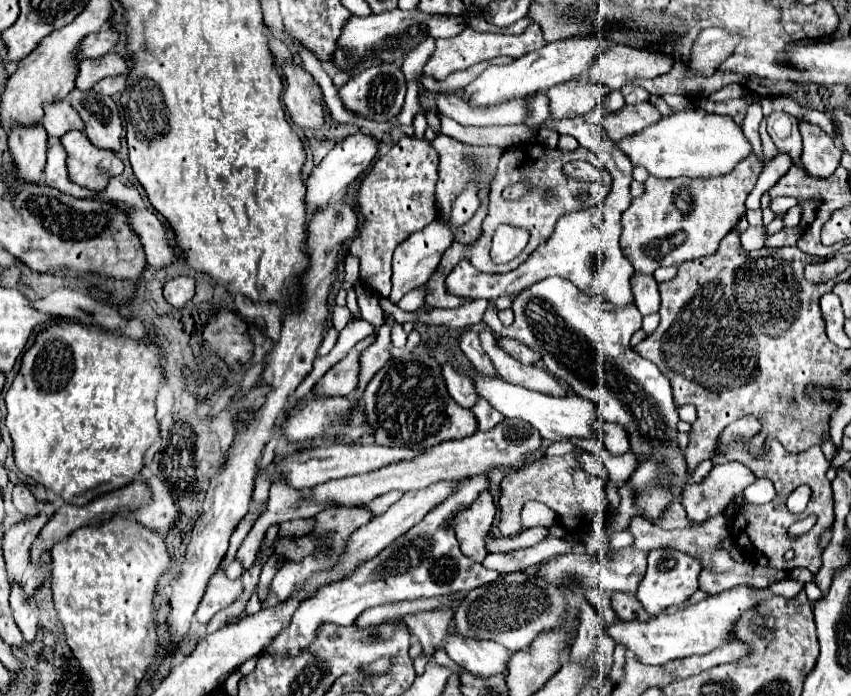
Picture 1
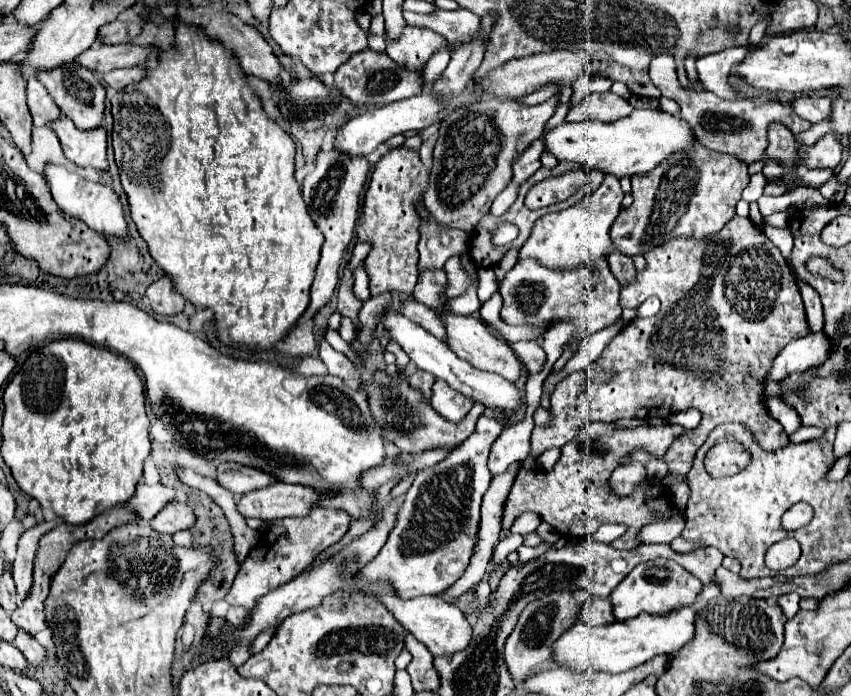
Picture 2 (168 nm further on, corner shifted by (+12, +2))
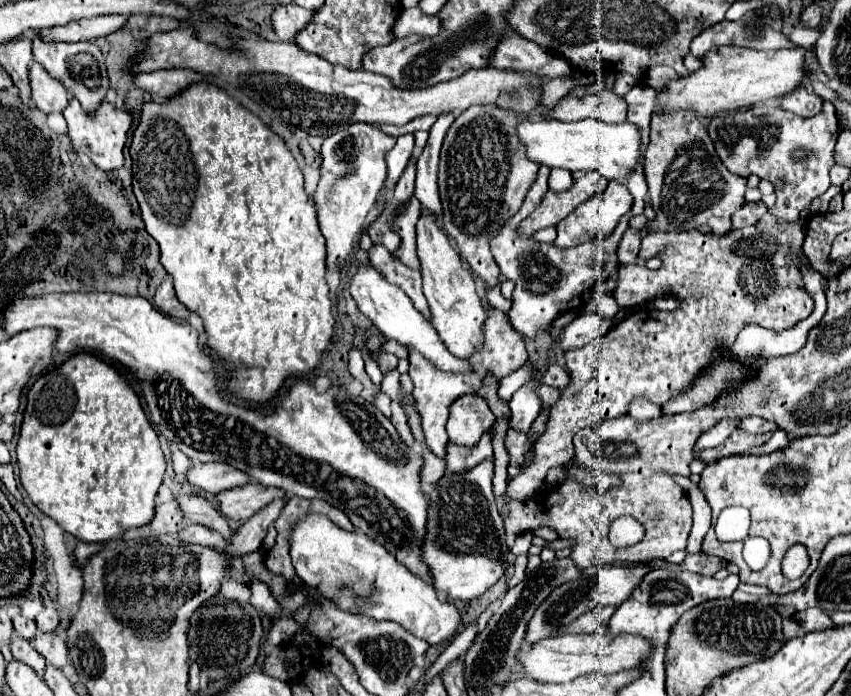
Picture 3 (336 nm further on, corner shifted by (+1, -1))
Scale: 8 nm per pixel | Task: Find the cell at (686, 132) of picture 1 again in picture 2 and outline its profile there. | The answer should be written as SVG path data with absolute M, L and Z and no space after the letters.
M634 110L630 116L610 124L590 120L566 122L544 134L544 138L546 150L552 152L558 160L578 162L586 168L598 168L618 178L652 172L674 152L692 150L698 140L686 120L682 120L678 114L670 114L664 110Z

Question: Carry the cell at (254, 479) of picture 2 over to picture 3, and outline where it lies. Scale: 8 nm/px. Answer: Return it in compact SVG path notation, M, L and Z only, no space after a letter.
M197 463L187 471L187 481L193 487L215 495L217 491L225 491L225 487L237 487L243 481L247 483L249 477L243 471L229 467L227 463Z

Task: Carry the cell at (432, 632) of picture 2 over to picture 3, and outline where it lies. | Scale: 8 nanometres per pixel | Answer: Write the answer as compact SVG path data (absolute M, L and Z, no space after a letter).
M305 515L293 525L289 543L293 567L303 585L309 589L317 587L317 593L333 601L341 611L397 621L431 645L439 645L453 637L459 625L455 605L439 601L433 585L409 575L409 571L405 571L385 547L369 539L365 533L345 531L327 515Z

